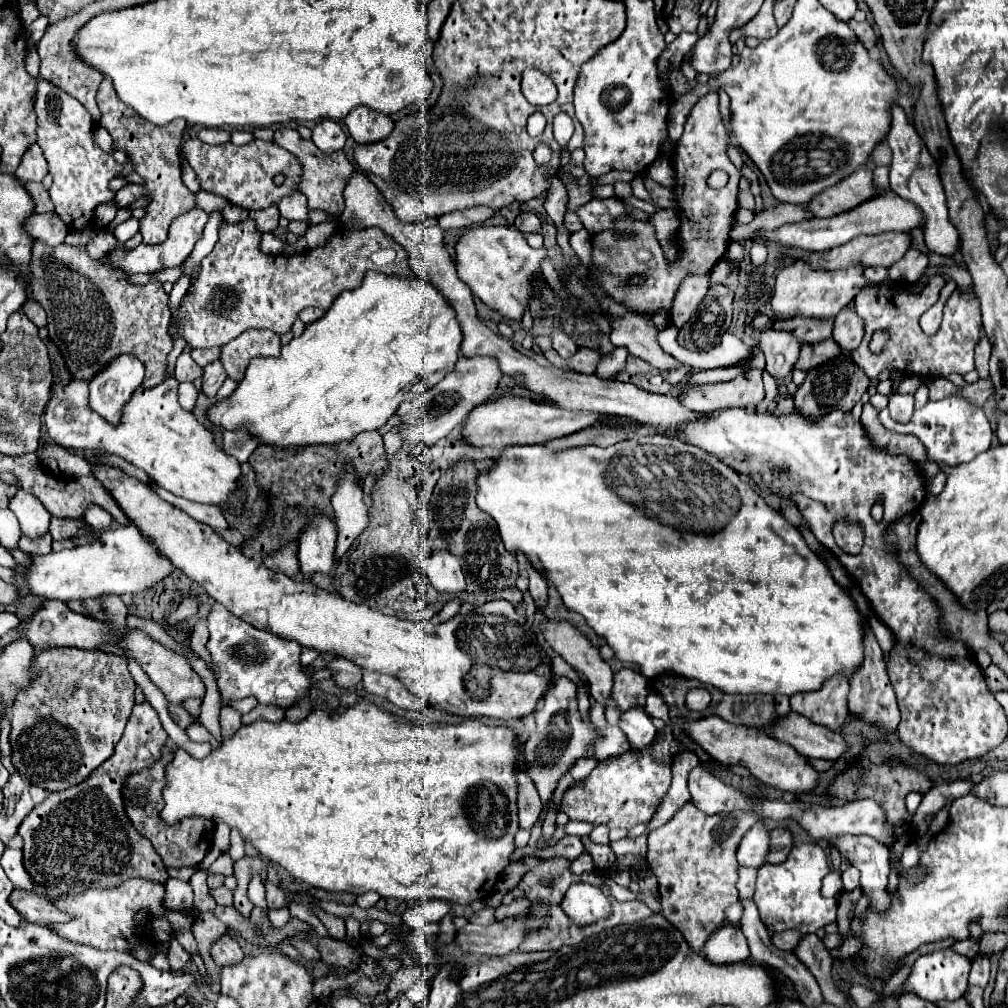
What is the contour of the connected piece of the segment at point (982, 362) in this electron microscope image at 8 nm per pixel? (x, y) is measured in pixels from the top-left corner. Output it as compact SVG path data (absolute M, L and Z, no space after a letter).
M982 337L982 341L976 345L976 371L982 379L988 377L988 359L990 359L990 343L986 337Z

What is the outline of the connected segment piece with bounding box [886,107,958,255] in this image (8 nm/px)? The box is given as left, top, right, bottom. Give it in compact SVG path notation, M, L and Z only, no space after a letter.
M902 107L892 109L892 129L888 133L888 145L892 149L892 165L890 165L890 189L898 193L902 199L916 203L924 211L924 237L930 251L940 255L952 255L958 249L958 231L948 219L946 195L938 177L938 165L934 157L928 153L924 141L916 133L914 125L908 121L908 115Z

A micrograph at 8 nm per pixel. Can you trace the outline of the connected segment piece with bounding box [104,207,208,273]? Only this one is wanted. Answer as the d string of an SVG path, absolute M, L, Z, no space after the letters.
M194 207L192 211L180 215L170 225L170 231L168 231L168 239L160 245L140 245L132 251L126 251L122 247L118 247L116 251L112 251L104 263L112 263L128 273L154 273L154 271L162 271L162 269L168 269L168 267L178 267L184 263L184 259L190 255L190 251L194 249L194 243L200 239L202 235L202 229L208 221L208 213L204 213L200 207Z

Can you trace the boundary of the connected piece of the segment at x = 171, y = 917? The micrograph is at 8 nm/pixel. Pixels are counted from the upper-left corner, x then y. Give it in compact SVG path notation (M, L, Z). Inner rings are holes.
M132 879L126 881L120 887L114 889L94 889L88 891L80 897L68 897L68 899L52 899L48 897L60 911L66 911L72 915L72 921L64 925L54 925L56 933L68 941L82 943L82 945L92 945L98 949L118 949L118 951L132 951L140 941L134 941L134 913L142 907L150 909L150 915L166 915L168 921L172 923L172 929L192 929L194 919L186 913L176 913L176 911L166 911L162 907L162 895L164 895L164 885L162 883L152 883L144 879Z

